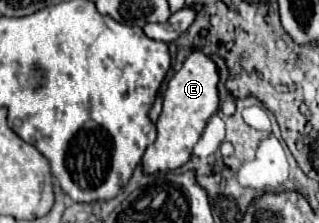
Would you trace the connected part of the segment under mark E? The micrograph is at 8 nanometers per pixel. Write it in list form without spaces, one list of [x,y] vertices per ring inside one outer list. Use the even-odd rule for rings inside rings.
[[[193,52],[179,72],[173,74],[173,78],[167,82],[167,88],[163,92],[163,112],[157,120],[157,140],[145,150],[143,154],[143,174],[155,174],[155,172],[167,172],[181,168],[189,158],[191,150],[197,144],[209,116],[217,112],[219,96],[217,96],[217,66],[211,62],[209,56],[203,52]]]

